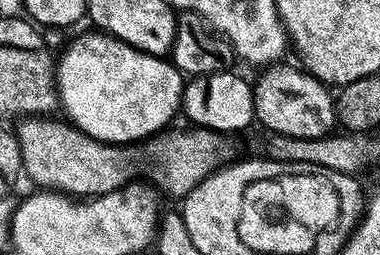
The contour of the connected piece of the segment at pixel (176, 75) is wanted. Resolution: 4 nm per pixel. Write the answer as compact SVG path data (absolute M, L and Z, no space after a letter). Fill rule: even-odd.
M88 33L75 38L62 48L57 59L57 99L67 110L66 118L80 131L102 143L138 143L159 134L183 106L184 72L174 62L130 47L114 35Z

